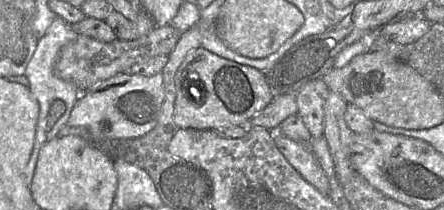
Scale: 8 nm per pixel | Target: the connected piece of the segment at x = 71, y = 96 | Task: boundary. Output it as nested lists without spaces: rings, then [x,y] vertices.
[[[57,16],[47,29],[44,36],[38,40],[36,50],[25,71],[25,77],[27,77],[29,81],[29,90],[39,105],[39,116],[36,131],[46,131],[46,122],[52,102],[55,100],[61,100],[65,104],[64,114],[46,133],[47,141],[58,137],[60,129],[67,124],[71,111],[82,93],[82,91],[80,91],[73,83],[59,78],[54,73],[54,65],[59,57],[60,50],[65,45],[75,41],[77,36],[78,34],[72,29],[72,26]]]

